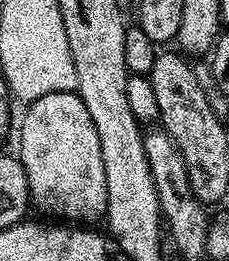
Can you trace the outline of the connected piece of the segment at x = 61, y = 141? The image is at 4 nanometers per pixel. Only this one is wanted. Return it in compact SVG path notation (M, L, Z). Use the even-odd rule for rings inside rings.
M77 92L43 93L40 99L27 106L28 111L20 127L20 150L18 156L28 175L29 193L33 206L42 209L58 219L72 223L90 223L105 214L107 207L107 184L104 161L100 152L100 139L95 123Z

